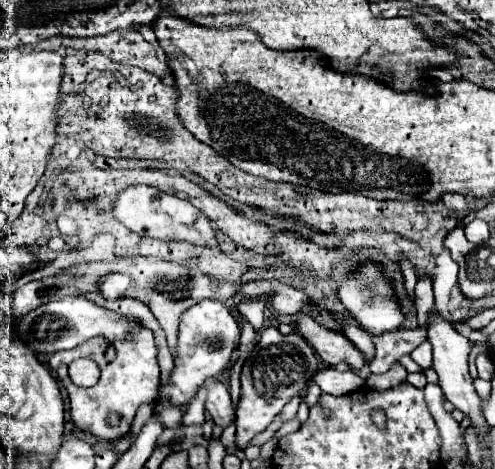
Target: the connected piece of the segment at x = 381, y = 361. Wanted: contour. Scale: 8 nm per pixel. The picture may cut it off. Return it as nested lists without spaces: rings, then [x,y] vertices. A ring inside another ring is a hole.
[[[416,327],[414,329],[400,328],[392,333],[384,333],[380,337],[372,337],[376,345],[376,357],[374,363],[370,363],[372,373],[386,373],[392,363],[400,361],[404,355],[410,355],[416,345],[420,345],[424,339],[427,339],[427,330],[425,327]]]

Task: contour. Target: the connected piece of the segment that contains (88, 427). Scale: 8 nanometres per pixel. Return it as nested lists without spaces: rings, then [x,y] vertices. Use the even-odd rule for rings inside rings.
[[[146,327],[136,329],[136,333],[132,333],[132,337],[120,339],[120,341],[104,341],[104,337],[94,337],[92,341],[78,345],[76,349],[70,351],[60,351],[54,353],[48,359],[48,367],[58,375],[58,379],[62,381],[62,385],[68,391],[70,397],[70,417],[74,421],[74,425],[86,433],[92,433],[98,439],[106,439],[106,441],[118,441],[122,439],[128,429],[130,423],[136,415],[136,411],[140,409],[140,405],[156,405],[158,399],[158,389],[160,389],[160,367],[158,367],[158,345],[154,339],[154,333]],[[108,347],[116,349],[116,359],[114,361],[106,361],[104,359],[104,351]],[[74,359],[92,359],[98,363],[100,367],[100,379],[94,387],[76,387],[72,383],[72,379],[68,377],[68,365]],[[110,411],[116,411],[122,415],[122,421],[118,427],[108,427],[106,425],[106,417]]]

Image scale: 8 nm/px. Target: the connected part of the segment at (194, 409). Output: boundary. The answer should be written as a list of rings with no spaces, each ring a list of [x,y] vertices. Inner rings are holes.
[[[202,387],[194,401],[188,405],[186,413],[188,413],[188,425],[194,425],[194,427],[202,427],[205,423],[205,407],[204,401],[206,399],[206,387]]]

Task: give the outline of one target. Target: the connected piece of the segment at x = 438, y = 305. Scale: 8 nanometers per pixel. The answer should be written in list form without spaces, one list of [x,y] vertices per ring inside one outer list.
[[[444,249],[438,257],[436,257],[436,275],[434,275],[434,302],[435,308],[448,317],[448,295],[452,291],[452,287],[456,285],[456,275],[458,275],[458,265],[450,259],[448,249]]]

